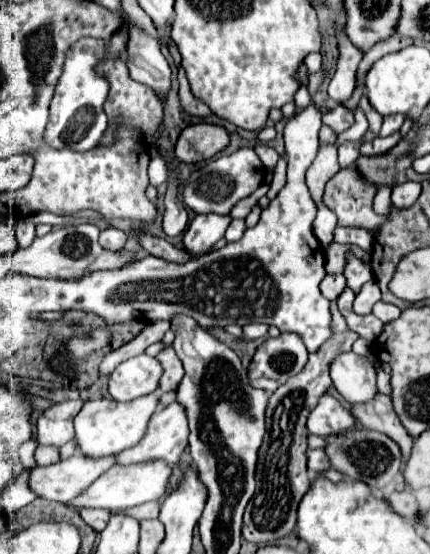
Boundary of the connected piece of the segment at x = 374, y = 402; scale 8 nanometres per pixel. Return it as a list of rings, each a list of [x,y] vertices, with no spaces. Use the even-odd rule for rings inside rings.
[[[377,391],[377,395],[371,401],[367,401],[367,405],[351,405],[351,413],[361,421],[363,427],[373,429],[373,431],[381,431],[387,437],[391,437],[401,447],[403,459],[409,457],[411,447],[413,447],[413,439],[409,437],[409,433],[401,425],[399,417],[393,409],[393,403],[387,395]]]

